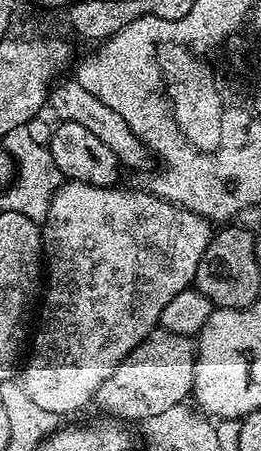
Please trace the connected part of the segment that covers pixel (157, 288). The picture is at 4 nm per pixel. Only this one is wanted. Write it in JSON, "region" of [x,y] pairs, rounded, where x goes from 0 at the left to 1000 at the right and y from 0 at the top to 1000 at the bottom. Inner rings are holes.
{"region":[[[249,401],[234,417],[207,428],[195,441],[195,459],[180,468],[165,506],[157,510],[157,530],[165,548],[165,667],[172,659],[172,694],[176,703],[161,707],[157,723],[119,747],[119,769],[103,789],[92,794],[88,814],[96,809],[96,829],[73,838],[77,851],[103,878],[119,880],[123,891],[176,911],[203,911],[230,920],[253,916],[295,916],[326,896],[352,891],[368,882],[379,858],[395,858],[395,849],[429,827],[464,809],[467,800],[517,778],[517,769],[533,769],[533,761],[552,756],[575,738],[605,727],[617,701],[625,698],[625,681],[640,681],[640,672],[655,672],[655,663],[670,663],[670,654],[686,654],[686,645],[728,639],[747,619],[747,601],[762,592],[762,574],[778,574],[778,557],[793,557],[801,532],[816,528],[824,514],[820,501],[759,472],[736,472],[724,463],[697,463],[693,457],[625,443],[582,424],[536,428],[525,419],[464,419],[467,415],[364,415],[333,406],[303,406],[299,401]]]}

